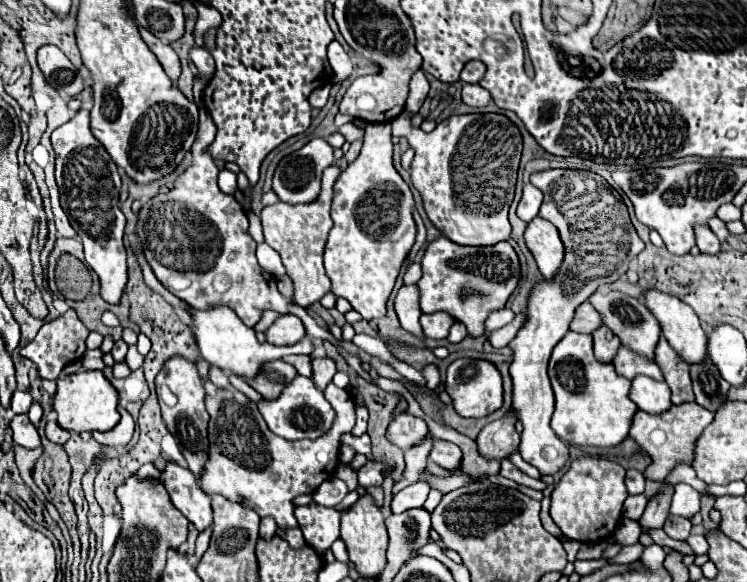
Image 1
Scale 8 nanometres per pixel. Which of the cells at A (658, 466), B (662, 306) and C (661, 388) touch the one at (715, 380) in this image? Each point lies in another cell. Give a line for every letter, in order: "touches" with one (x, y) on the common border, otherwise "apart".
A: touches (703, 406)
B: touches (698, 361)
C: apart

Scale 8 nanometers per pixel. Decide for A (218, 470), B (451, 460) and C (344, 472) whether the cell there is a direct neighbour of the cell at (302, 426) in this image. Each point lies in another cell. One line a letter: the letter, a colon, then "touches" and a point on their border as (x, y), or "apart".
A: touches (299, 438)
B: apart
C: apart

